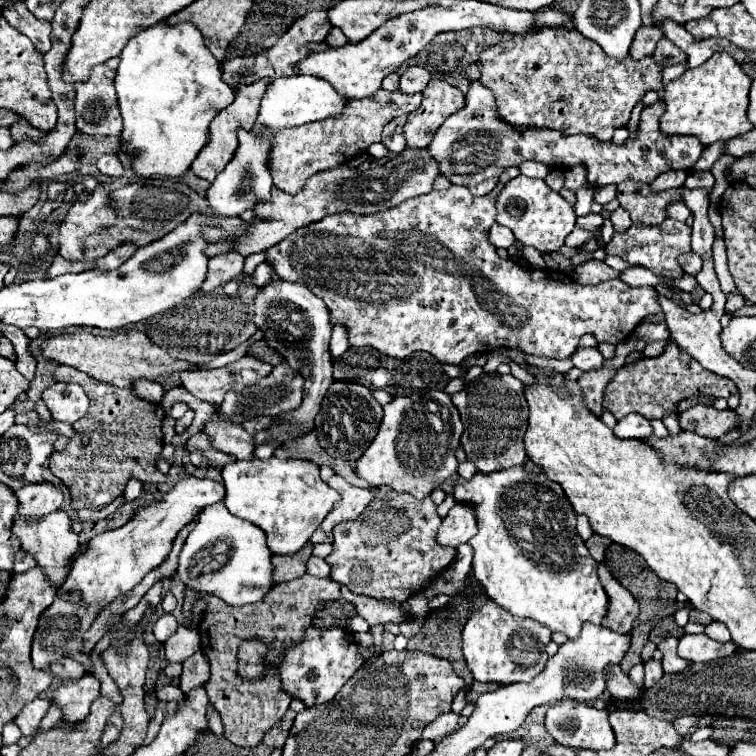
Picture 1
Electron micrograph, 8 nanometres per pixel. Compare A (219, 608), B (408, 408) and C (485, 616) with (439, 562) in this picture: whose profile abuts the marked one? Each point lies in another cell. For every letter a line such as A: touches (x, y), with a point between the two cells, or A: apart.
A: touches (363, 594)
B: touches (400, 492)
C: apart

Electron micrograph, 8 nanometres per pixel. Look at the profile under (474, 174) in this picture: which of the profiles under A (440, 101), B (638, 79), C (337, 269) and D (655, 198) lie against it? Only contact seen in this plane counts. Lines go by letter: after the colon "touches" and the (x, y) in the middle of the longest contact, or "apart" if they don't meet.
A: touches (444, 120)
B: touches (534, 128)
C: touches (490, 190)
D: touches (634, 181)

